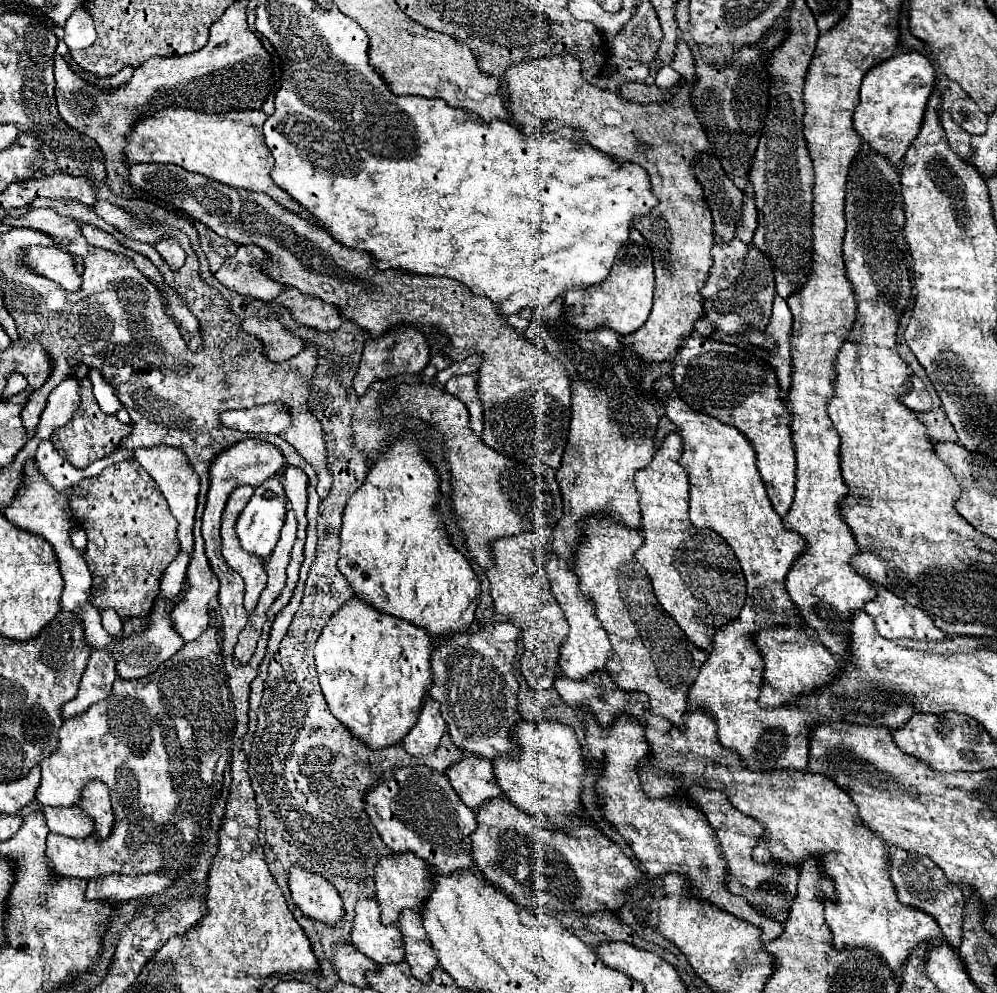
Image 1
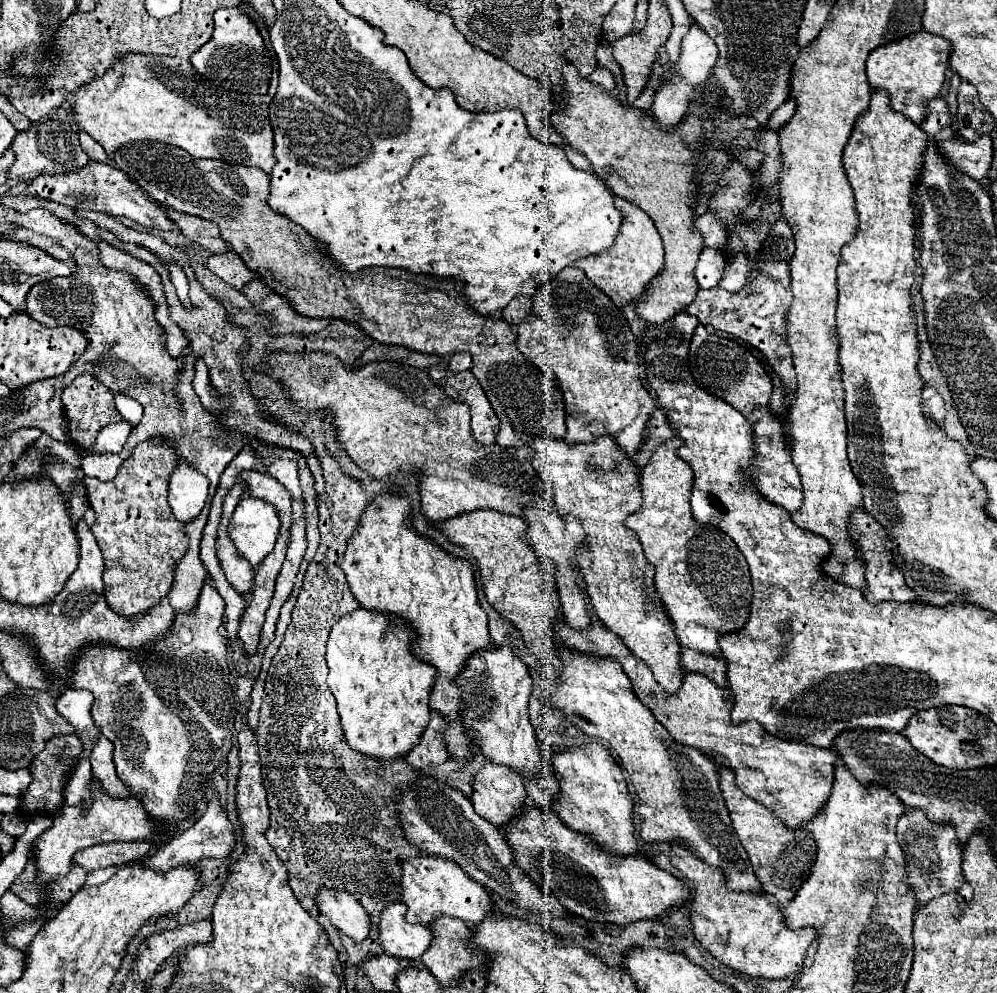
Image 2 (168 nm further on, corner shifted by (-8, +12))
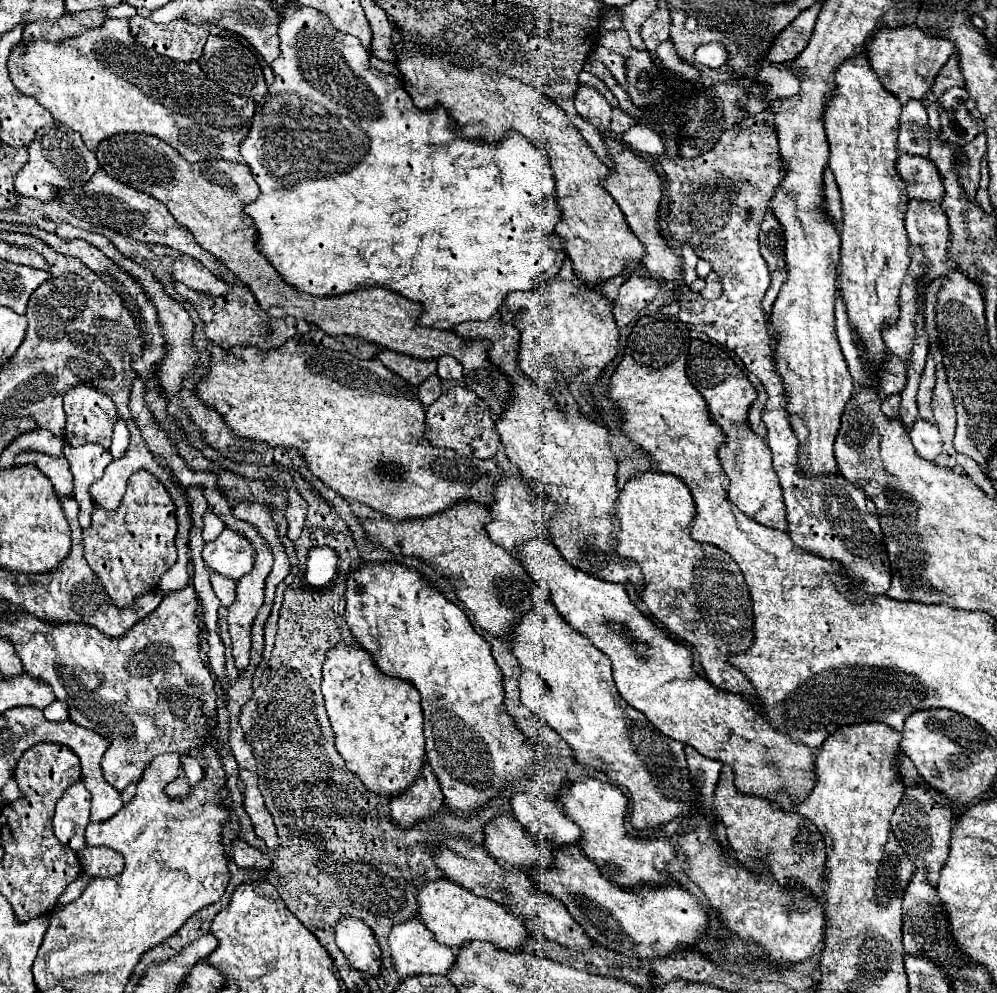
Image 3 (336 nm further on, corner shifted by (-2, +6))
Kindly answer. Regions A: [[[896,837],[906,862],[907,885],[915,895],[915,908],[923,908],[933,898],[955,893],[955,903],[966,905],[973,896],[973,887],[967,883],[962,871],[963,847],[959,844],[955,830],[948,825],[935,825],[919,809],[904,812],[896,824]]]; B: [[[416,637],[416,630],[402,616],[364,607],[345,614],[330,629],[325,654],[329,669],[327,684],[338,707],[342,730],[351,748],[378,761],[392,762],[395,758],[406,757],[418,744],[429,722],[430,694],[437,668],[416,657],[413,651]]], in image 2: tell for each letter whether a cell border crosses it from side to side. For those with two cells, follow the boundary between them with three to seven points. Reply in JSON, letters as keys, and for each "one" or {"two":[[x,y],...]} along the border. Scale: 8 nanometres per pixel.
{"A":"one","B":"one"}

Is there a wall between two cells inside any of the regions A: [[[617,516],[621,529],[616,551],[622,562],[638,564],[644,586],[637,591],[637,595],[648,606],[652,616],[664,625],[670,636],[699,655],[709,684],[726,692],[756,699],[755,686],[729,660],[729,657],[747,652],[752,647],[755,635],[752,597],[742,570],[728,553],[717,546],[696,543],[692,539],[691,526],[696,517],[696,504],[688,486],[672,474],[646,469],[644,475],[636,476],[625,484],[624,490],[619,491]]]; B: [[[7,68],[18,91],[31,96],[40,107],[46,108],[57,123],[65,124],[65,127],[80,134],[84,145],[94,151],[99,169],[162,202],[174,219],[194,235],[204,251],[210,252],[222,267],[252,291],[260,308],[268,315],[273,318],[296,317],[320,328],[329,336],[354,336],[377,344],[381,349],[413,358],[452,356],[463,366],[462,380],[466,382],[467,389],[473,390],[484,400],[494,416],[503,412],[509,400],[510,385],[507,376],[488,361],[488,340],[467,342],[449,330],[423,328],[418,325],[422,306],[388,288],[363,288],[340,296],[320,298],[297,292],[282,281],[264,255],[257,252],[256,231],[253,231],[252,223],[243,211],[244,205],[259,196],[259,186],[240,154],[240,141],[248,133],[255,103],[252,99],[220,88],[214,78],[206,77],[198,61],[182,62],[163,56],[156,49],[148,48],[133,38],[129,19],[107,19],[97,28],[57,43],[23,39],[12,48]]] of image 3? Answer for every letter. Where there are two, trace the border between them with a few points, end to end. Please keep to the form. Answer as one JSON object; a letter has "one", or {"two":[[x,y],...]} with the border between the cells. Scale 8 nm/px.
{"A":"one","B":{"two":[[92,150],[115,133],[144,132],[171,145],[187,161],[220,158],[243,163]]}}

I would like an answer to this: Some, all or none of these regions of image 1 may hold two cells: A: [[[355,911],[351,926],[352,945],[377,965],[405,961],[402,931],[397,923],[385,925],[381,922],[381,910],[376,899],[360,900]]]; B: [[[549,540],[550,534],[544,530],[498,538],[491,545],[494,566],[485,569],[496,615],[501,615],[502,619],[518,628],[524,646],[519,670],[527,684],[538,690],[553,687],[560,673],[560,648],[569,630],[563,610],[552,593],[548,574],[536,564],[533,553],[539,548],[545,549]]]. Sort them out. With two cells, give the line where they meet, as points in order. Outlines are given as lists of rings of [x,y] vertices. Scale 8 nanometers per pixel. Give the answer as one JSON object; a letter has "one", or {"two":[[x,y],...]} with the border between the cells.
{"A":"one","B":"one"}

